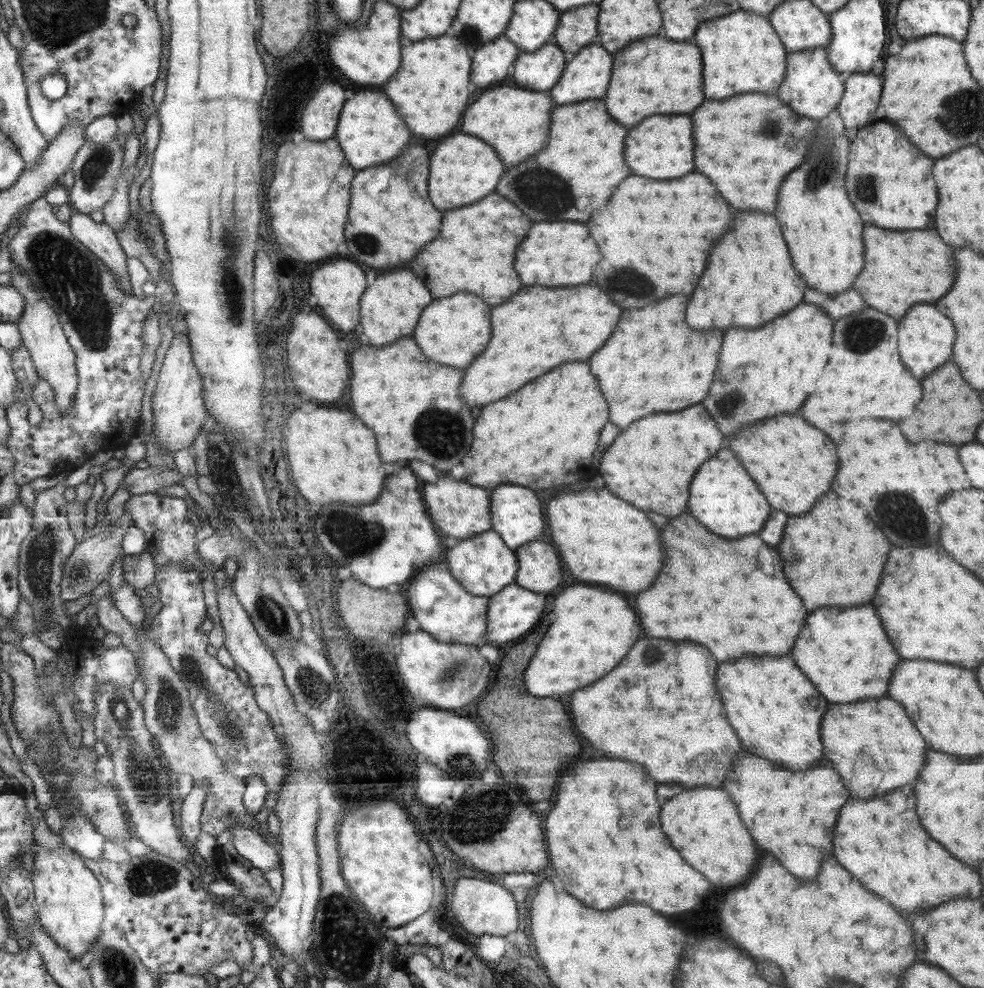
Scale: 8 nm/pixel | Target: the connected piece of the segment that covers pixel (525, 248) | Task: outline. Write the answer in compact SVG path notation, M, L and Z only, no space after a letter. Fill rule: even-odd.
M534 224L532 232L528 232L528 240L520 244L520 256L516 256L516 272L520 272L520 280L524 280L524 286L578 286L592 280L592 268L598 264L600 258L602 254L584 224Z

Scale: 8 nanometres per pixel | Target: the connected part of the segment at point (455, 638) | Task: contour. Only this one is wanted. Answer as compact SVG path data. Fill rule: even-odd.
M440 566L424 567L422 571L416 573L410 580L406 596L410 612L419 622L423 631L431 633L436 640L460 644L478 645L479 640L487 634L487 608L490 598L487 596L476 596L469 593L455 579L449 568L440 570Z

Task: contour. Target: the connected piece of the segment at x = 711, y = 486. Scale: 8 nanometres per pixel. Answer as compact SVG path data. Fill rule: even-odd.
M726 448L716 452L716 456L696 472L696 480L692 480L692 500L688 500L688 504L700 524L712 528L718 536L734 539L758 532L772 512L756 482L740 466L740 460L736 460L736 456Z

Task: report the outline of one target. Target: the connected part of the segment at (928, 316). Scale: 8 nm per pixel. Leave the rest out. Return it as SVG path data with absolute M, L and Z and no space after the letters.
M916 304L908 316L900 320L900 356L904 356L904 364L916 372L916 376L924 378L932 370L936 370L940 364L946 362L952 354L954 346L954 324L944 314L940 314L930 304Z

